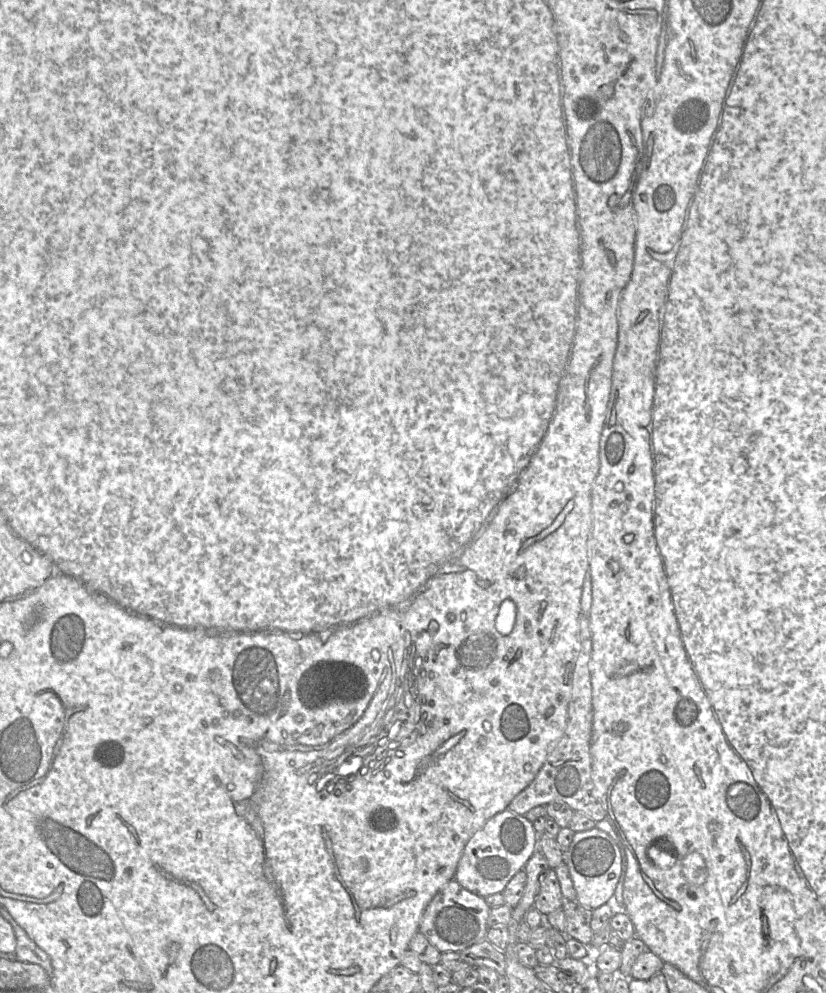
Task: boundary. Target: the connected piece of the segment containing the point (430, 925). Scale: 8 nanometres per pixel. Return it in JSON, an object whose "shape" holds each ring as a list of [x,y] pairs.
{"shape":[[[455,879],[442,886],[426,905],[419,922],[419,932],[441,953],[461,952],[486,939],[490,907],[485,899],[463,888]]]}

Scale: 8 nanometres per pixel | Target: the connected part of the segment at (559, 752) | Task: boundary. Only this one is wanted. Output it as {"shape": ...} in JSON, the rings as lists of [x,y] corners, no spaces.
{"shape":[[[580,611],[580,650],[574,664],[572,694],[570,695],[569,706],[567,707],[567,720],[561,740],[548,755],[532,781],[505,808],[514,813],[524,815],[536,806],[546,806],[553,801],[562,801],[573,811],[583,813],[595,822],[606,819],[606,811],[596,797],[594,797],[594,784],[592,780],[592,633],[589,618]]]}

